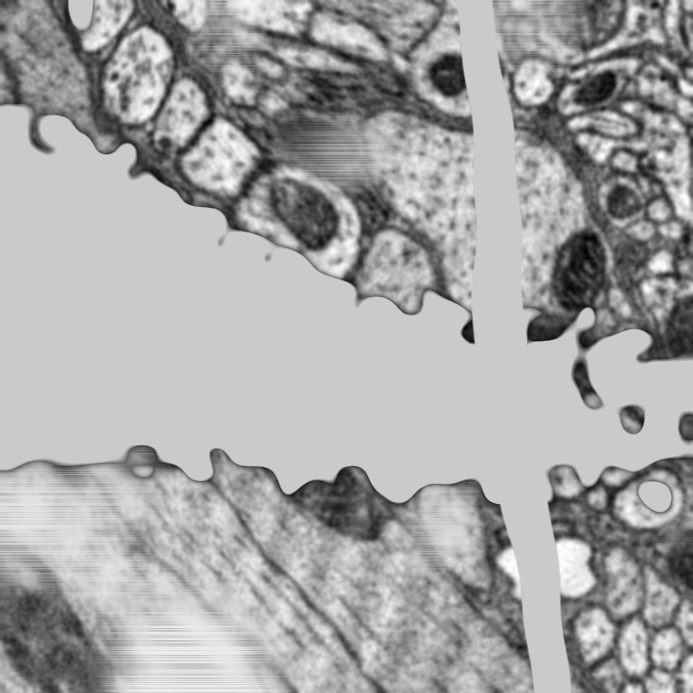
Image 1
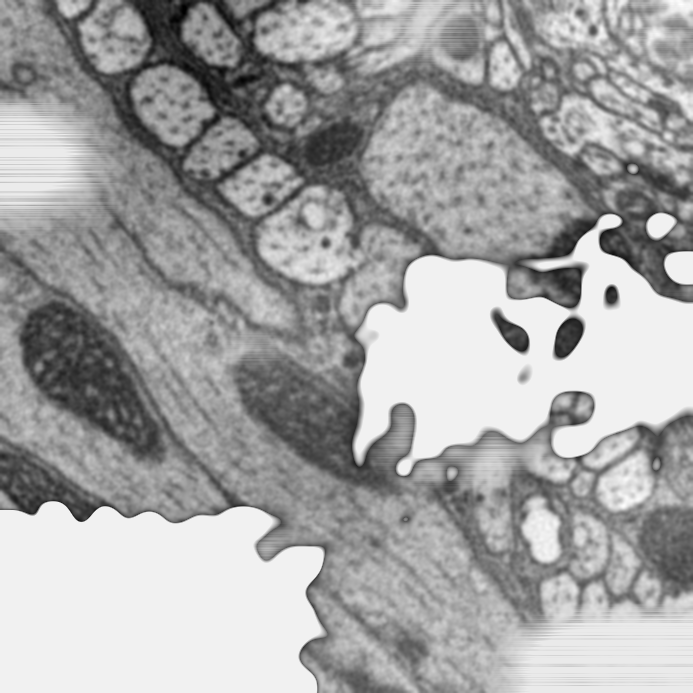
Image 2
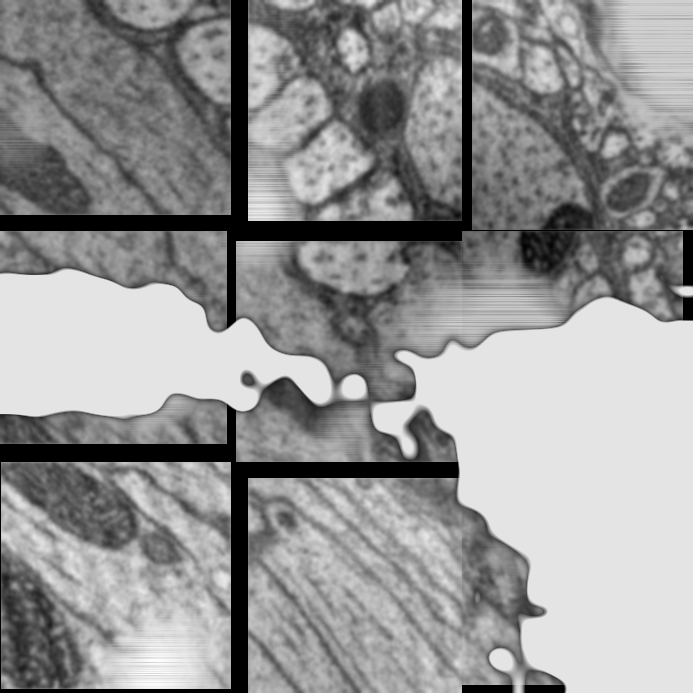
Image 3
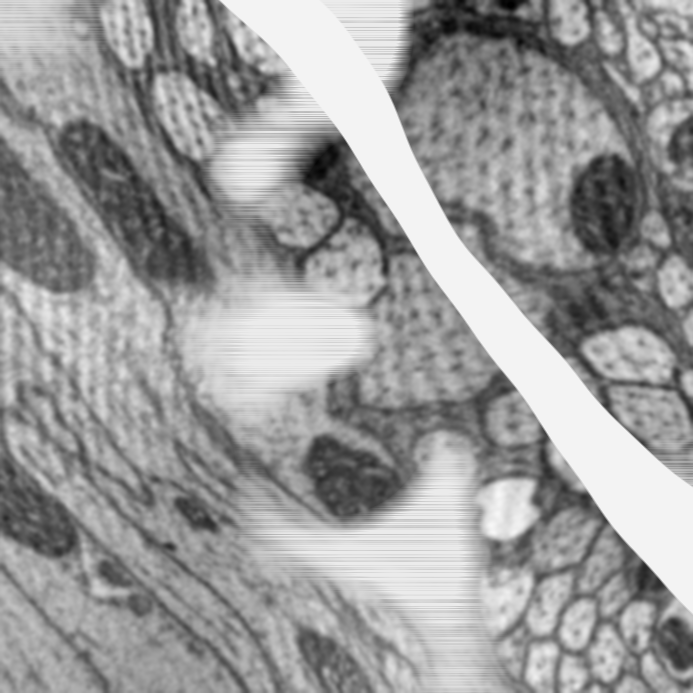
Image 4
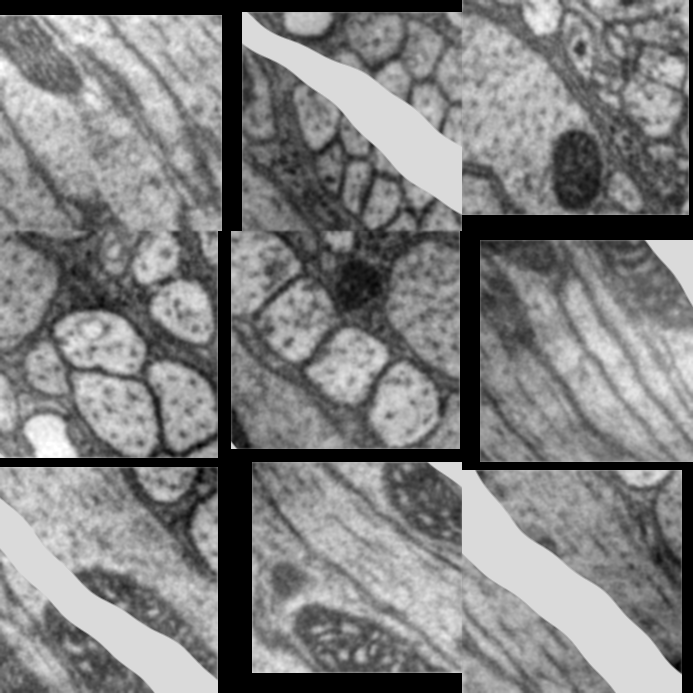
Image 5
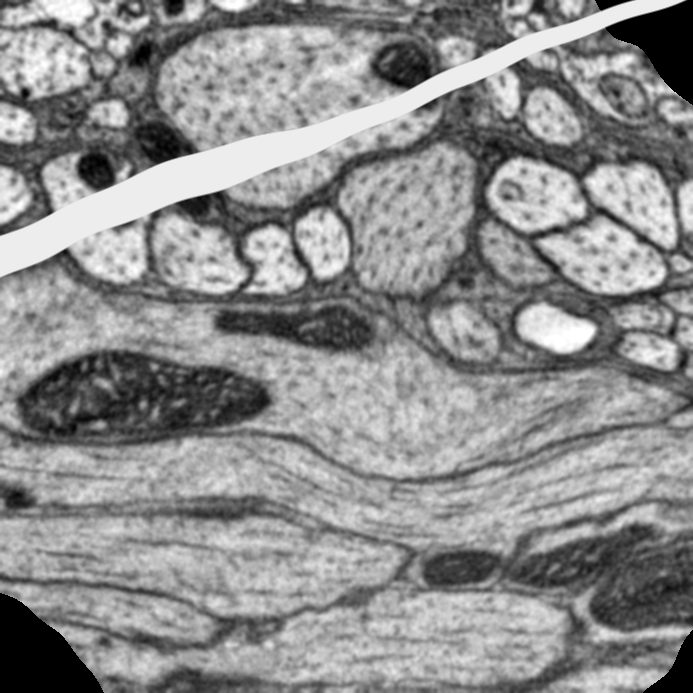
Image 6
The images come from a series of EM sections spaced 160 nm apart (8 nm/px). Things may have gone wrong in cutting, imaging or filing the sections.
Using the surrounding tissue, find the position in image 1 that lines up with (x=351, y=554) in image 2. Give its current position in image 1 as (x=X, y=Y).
(x=308, y=562)

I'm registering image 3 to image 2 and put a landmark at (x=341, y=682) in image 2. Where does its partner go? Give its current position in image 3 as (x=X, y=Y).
(x=358, y=677)

